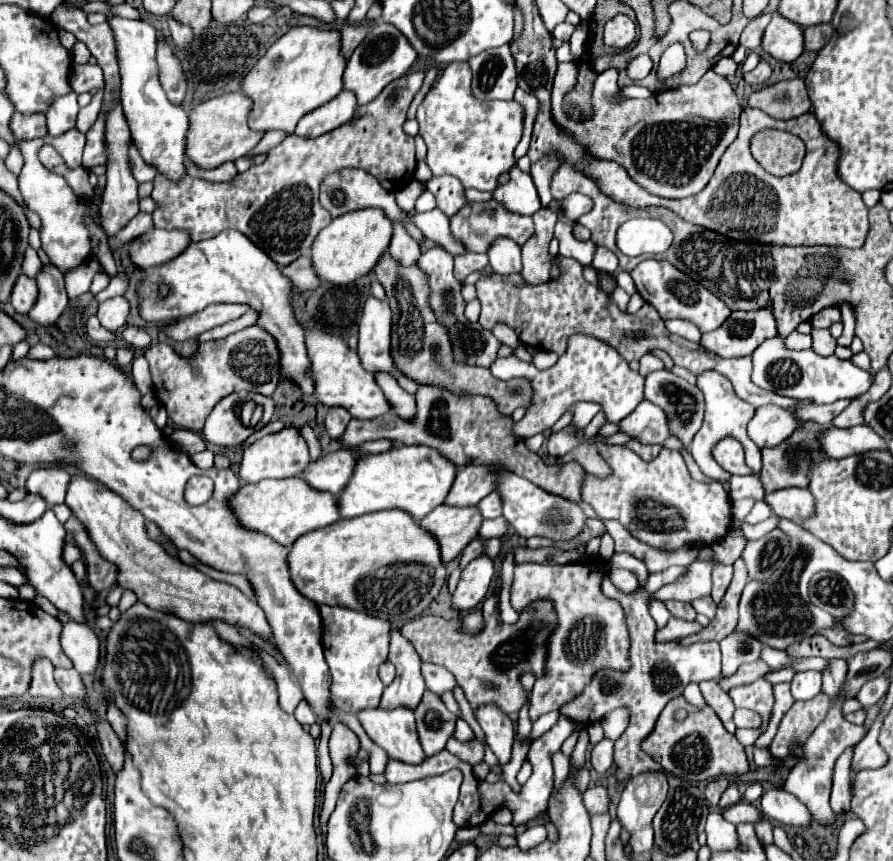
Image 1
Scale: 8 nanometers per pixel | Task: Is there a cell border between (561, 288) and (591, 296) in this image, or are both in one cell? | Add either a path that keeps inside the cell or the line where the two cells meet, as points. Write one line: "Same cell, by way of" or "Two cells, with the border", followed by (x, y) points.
Same cell, by way of (563, 285), (577, 298)

